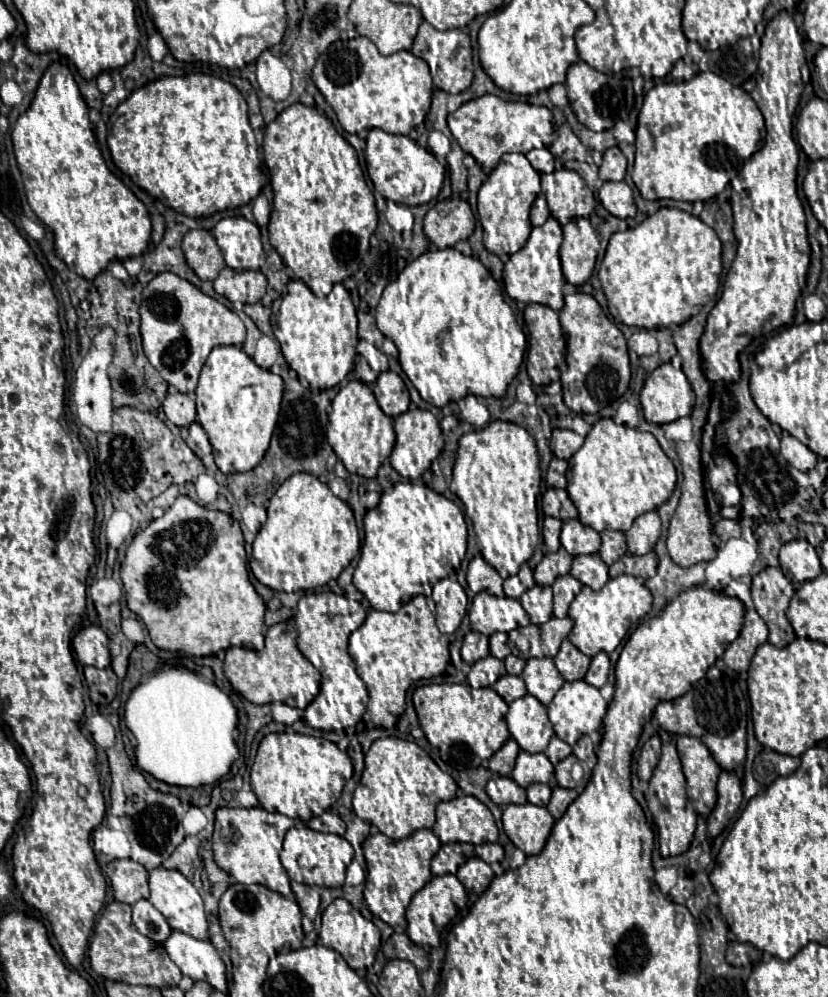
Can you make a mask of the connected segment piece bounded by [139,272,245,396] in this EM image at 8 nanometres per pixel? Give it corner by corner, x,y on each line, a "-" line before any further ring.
171,272
157,274
143,288
139,314
143,350
149,362
169,386
189,396
195,392
199,372
215,346
241,346
245,342
245,326
235,312

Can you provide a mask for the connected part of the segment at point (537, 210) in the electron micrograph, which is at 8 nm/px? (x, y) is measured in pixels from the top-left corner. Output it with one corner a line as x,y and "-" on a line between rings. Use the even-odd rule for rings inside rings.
539,194
537,200
533,202
533,208
531,208
531,224
533,224
533,226
541,226
547,218
549,218
547,200
545,200
543,194

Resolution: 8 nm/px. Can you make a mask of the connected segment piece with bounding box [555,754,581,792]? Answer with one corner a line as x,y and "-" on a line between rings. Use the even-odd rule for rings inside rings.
573,754
569,758
565,758
565,760
561,760
555,766
555,780
557,780
557,786
561,786
561,788
575,788
575,790
581,792
581,784
573,782
573,778
571,778
571,766
573,766
573,762
579,762

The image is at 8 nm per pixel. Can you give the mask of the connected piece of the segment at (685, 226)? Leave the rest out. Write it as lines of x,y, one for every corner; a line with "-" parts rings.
661,208
639,226
615,232
599,268
609,314
635,328
667,328
695,316
719,290
721,242
713,228
677,208

